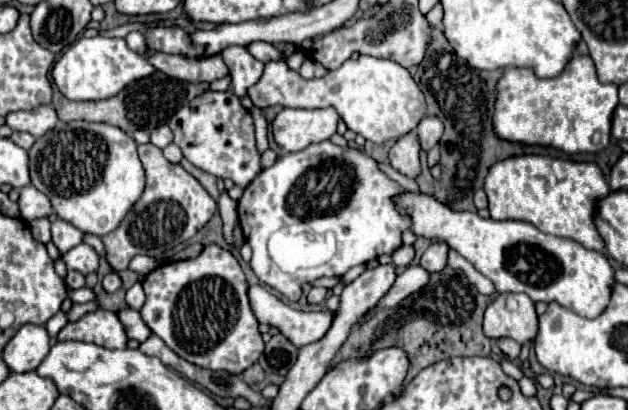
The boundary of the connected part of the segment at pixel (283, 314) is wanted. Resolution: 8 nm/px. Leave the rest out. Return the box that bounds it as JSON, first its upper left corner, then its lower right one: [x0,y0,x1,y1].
[248,286,320,346]

